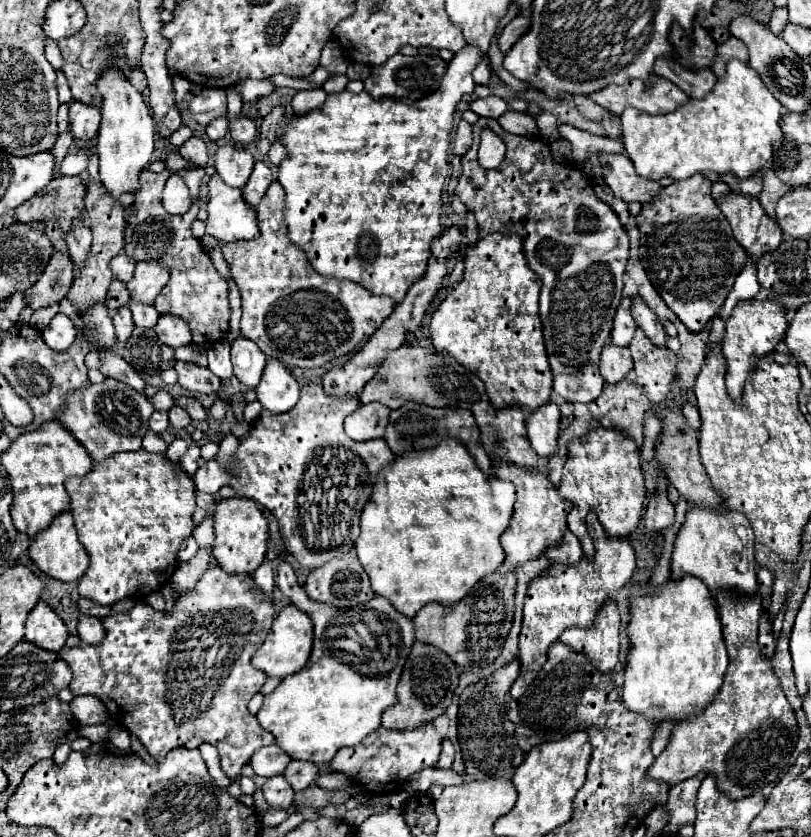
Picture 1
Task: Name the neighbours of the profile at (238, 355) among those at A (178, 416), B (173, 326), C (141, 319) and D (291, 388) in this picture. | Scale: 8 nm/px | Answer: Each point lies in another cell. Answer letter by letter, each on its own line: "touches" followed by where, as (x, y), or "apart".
A: apart
B: apart
C: apart
D: touches (262, 373)

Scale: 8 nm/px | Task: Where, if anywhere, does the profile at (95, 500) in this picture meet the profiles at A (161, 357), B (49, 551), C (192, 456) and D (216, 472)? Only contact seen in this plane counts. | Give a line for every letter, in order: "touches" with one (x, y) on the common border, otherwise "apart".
A: apart
B: touches (81, 543)
C: touches (184, 471)
D: touches (194, 483)

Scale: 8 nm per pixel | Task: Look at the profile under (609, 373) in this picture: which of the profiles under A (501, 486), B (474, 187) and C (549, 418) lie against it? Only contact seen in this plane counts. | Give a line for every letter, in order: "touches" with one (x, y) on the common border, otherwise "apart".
A: apart
B: touches (600, 355)
C: apart

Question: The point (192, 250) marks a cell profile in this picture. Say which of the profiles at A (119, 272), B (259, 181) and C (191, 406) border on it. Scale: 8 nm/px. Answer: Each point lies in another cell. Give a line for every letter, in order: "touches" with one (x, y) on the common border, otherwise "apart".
A: touches (129, 256)
B: apart
C: apart

